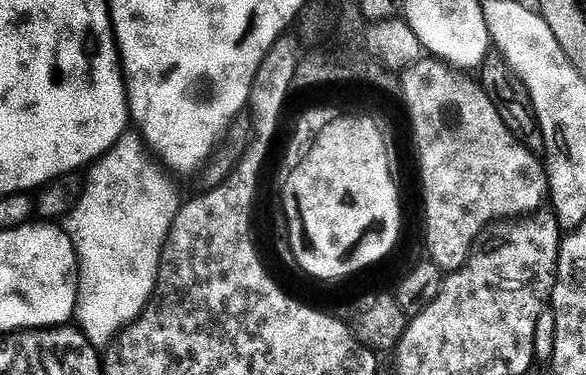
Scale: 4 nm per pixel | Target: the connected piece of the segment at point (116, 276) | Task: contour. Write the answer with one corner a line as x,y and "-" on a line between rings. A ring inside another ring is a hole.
133,133
123,134
107,154
89,167
90,175
85,175
80,200
64,222
64,229
74,241
74,250
78,253
76,322
88,341
99,348
109,347
150,305
158,287
162,249
166,247
166,238
180,205
180,197
170,183
167,171
155,161
141,137

